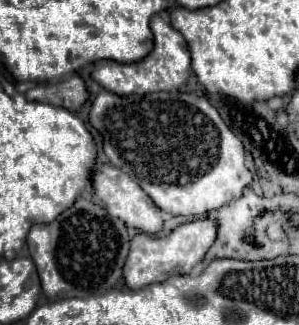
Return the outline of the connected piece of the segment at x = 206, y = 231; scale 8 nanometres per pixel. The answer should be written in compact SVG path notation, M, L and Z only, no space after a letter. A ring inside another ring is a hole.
M212 219L180 225L166 237L152 237L152 235L140 233L130 241L130 253L124 263L124 281L130 289L142 289L150 283L166 281L172 275L190 273L190 269L204 259L214 239L216 239L216 221Z

